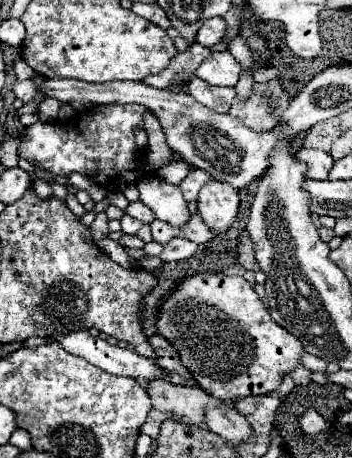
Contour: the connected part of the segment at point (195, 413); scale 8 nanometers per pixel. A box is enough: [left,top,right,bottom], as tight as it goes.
[140,379,222,439]

